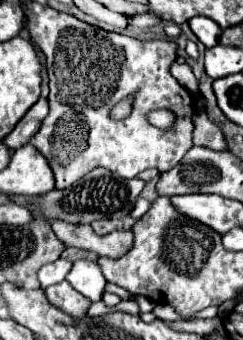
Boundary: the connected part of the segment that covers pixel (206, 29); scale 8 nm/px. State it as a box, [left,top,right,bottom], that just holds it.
[189,16,221,48]

